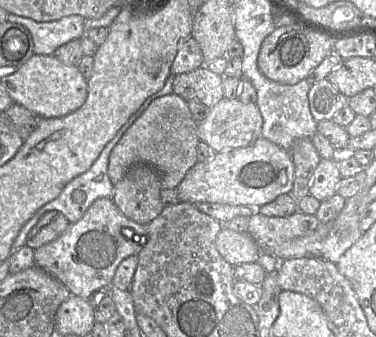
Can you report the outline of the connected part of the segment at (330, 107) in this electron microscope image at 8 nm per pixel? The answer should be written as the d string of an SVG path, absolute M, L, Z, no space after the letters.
M326 78L313 83L308 92L309 109L317 122L331 120L337 111L347 105L348 99Z

